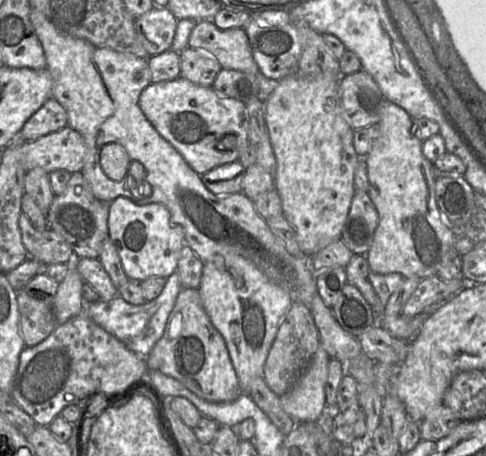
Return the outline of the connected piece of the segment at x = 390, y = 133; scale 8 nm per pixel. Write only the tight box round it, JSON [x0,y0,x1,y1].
[365,101,453,279]

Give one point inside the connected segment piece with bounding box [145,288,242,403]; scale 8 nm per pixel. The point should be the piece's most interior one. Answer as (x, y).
(191, 350)

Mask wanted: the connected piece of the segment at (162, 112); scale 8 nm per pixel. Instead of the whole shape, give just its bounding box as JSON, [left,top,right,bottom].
[138,76,249,175]

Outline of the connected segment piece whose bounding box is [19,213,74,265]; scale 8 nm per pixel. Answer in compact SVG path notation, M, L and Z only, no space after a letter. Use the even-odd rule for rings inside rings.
M24 213L19 217L19 229L28 257L44 265L67 263L74 253L70 244L60 234L48 228L36 229Z

